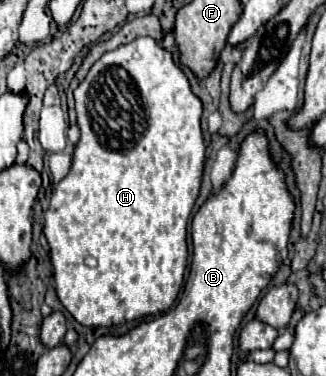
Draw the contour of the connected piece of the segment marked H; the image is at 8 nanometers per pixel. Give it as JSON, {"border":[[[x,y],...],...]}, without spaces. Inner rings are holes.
{"border":[[[137,37],[127,45],[119,45],[117,49],[103,53],[89,69],[87,77],[73,91],[73,95],[75,95],[75,113],[77,113],[81,139],[75,145],[73,165],[69,173],[57,183],[51,195],[49,209],[45,211],[45,225],[43,225],[43,233],[51,247],[51,263],[53,263],[57,297],[63,303],[63,307],[85,327],[113,327],[123,321],[165,313],[177,301],[183,285],[185,269],[187,269],[187,221],[191,217],[195,199],[199,197],[203,165],[205,165],[205,143],[201,133],[203,103],[191,91],[189,79],[183,73],[183,69],[173,61],[173,55],[165,51],[153,37]]]}

